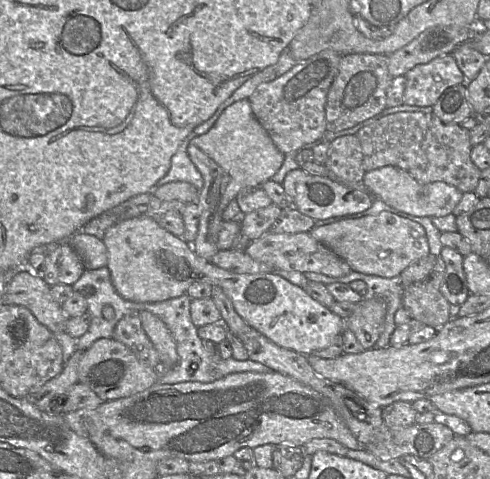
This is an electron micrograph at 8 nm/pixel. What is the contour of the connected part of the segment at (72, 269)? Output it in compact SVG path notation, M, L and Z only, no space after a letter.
M67 240L47 250L42 278L50 287L56 284L72 286L84 270L84 264Z

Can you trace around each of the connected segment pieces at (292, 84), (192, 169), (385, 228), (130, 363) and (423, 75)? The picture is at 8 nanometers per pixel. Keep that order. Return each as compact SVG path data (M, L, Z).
M323 50L297 62L273 81L260 84L248 98L254 116L284 155L297 152L304 145L319 143L326 132L325 105L329 88L337 74L341 55Z
M194 132L181 143L177 152L172 156L169 171L157 182L157 187L170 182L183 181L192 184L198 191L202 190L202 175L187 152L188 144L193 137L195 137Z
M390 211L314 226L310 234L346 261L352 271L385 278L399 276L412 262L430 254L422 225Z
M112 338L95 341L85 350L78 366L78 382L93 390L103 402L142 392L153 386L158 377L156 369L142 363L128 347Z
M446 54L415 66L405 79L404 104L433 107L445 90L464 82L464 75L452 54Z

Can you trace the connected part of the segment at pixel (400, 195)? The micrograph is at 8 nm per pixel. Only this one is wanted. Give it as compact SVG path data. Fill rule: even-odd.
M384 166L365 172L362 183L374 198L402 213L419 217L444 217L452 213L463 195L457 188L445 182L420 184L408 172L395 166Z

